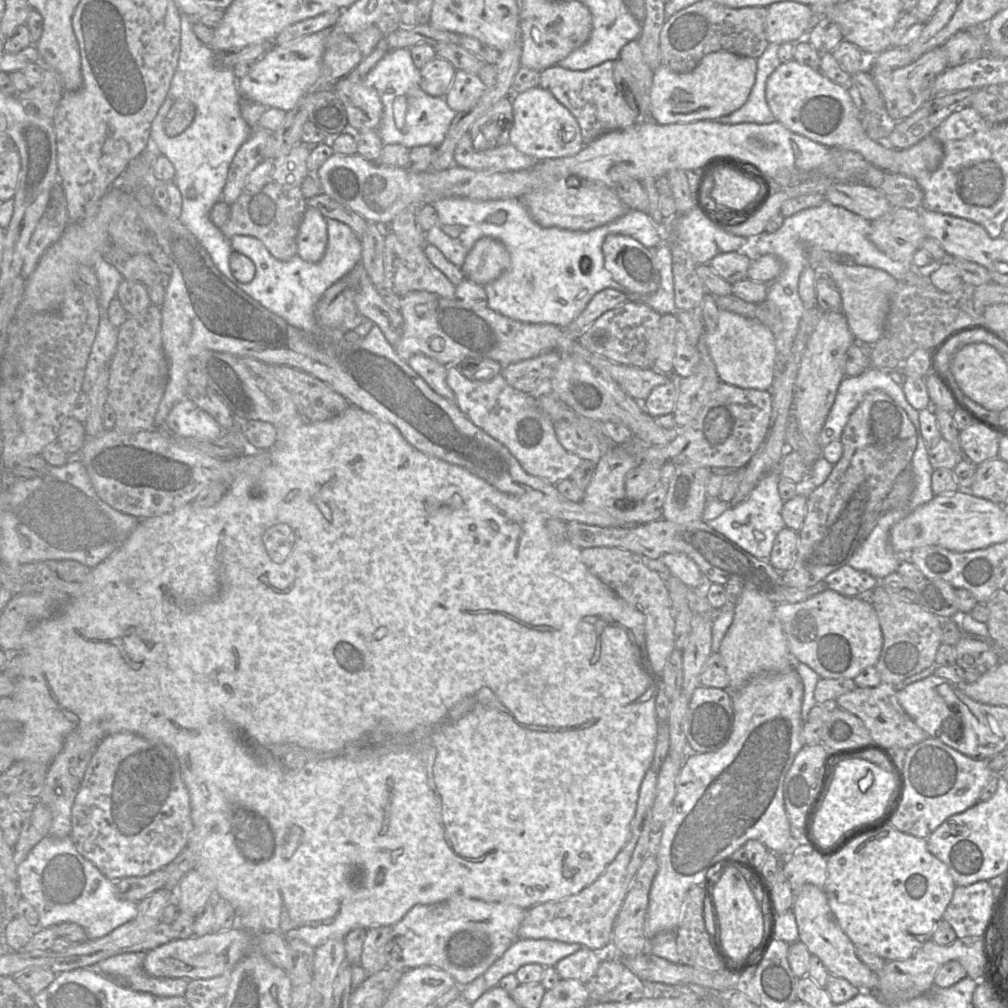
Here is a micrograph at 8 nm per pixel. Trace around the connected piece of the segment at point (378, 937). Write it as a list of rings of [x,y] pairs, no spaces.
[[[380,926],[367,930],[359,964],[367,976],[374,975],[387,967],[386,945],[392,926]]]

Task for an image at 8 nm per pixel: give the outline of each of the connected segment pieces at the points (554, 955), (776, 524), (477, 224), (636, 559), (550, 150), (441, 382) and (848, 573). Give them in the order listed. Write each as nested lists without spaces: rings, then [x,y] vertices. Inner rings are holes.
[[[518,939],[480,977],[461,987],[461,996],[470,1004],[485,992],[498,986],[500,980],[527,964],[554,967],[558,961],[575,954],[582,948],[580,944],[568,944],[549,939]]]
[[[778,471],[766,475],[749,493],[746,499],[736,506],[719,498],[708,498],[702,520],[711,528],[723,534],[751,555],[764,559],[770,556],[773,542],[781,529],[786,527],[781,511],[784,501],[778,491]]]
[[[452,197],[439,200],[432,205],[437,212],[437,222],[425,233],[425,243],[434,245],[449,262],[458,268],[461,269],[467,254],[480,238],[489,237],[504,244],[510,254],[510,266],[496,280],[483,286],[487,295],[487,307],[503,316],[526,323],[548,323],[565,328],[601,290],[615,288],[626,293],[626,289],[614,280],[604,266],[602,244],[608,235],[630,236],[648,249],[653,249],[662,243],[661,231],[651,223],[648,215],[645,212],[631,209],[610,223],[588,231],[574,231],[539,225],[533,220],[520,199],[481,201]],[[499,211],[506,213],[505,222],[501,225],[489,222],[489,218]],[[446,225],[460,225],[463,231],[457,238],[451,238],[442,231],[443,226]]]
[[[593,547],[581,550],[581,559],[592,574],[620,598],[645,616],[645,647],[652,670],[661,676],[668,657],[675,649],[675,619],[666,586],[666,576],[648,568],[646,559],[617,547]]]
[[[536,86],[511,98],[513,124],[509,143],[537,161],[576,155],[584,146],[575,117],[550,92]]]
[[[420,353],[411,356],[406,362],[436,393],[455,403],[455,395],[446,382],[448,366]]]
[[[846,564],[828,574],[824,579],[826,587],[848,597],[863,597],[879,580],[867,572],[856,570]]]

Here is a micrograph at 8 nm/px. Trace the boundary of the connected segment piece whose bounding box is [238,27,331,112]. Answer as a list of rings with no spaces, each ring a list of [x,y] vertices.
[[[331,27],[285,45],[269,47],[255,61],[253,68],[238,79],[241,97],[267,108],[278,108],[285,112],[291,110],[304,95],[315,90],[321,74],[325,41],[330,31]]]

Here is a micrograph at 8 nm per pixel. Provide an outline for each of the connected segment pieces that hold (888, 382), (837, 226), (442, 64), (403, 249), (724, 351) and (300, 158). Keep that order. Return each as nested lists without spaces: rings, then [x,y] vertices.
[[[870,366],[863,374],[859,376],[847,376],[842,379],[838,387],[834,403],[826,417],[823,427],[819,434],[819,442],[825,447],[832,441],[839,441],[851,414],[863,400],[866,394],[880,391],[890,396],[898,403],[908,414],[910,420],[915,426],[916,433],[922,434],[919,420],[919,411],[916,410],[907,400],[901,385],[895,383],[887,371]]]
[[[826,200],[818,207],[807,208],[793,216],[784,218],[782,226],[774,233],[763,232],[757,237],[750,237],[749,241],[736,252],[745,254],[752,261],[766,254],[775,255],[781,260],[784,269],[776,280],[768,284],[767,291],[767,300],[776,307],[781,304],[781,299],[786,299],[785,292],[791,295],[793,291],[797,291],[800,274],[809,265],[802,249],[803,242],[810,242],[831,254],[849,255],[853,258],[855,265],[883,270],[897,282],[904,282],[909,271],[915,271],[924,277],[929,277],[945,262],[933,260],[927,266],[916,267],[914,265],[914,267],[908,268],[903,263],[892,260],[878,250],[868,237],[869,229],[870,222],[868,220]]]
[[[434,57],[420,69],[420,88],[433,97],[444,97],[456,69],[445,59]]]
[[[385,228],[384,236],[384,281],[382,288],[391,290],[399,297],[413,291],[427,291],[447,299],[454,299],[455,286],[426,257],[423,247],[409,247],[401,243],[396,235]]]
[[[720,310],[715,329],[706,332],[706,343],[722,382],[770,391],[776,374],[776,344],[774,334],[765,325],[757,319]]]
[[[298,143],[283,156],[263,159],[250,172],[241,194],[230,206],[228,220],[220,228],[226,238],[234,235],[253,236],[280,261],[288,261],[297,255],[299,225],[307,209],[301,186],[310,174],[307,168],[310,150],[310,145]]]

